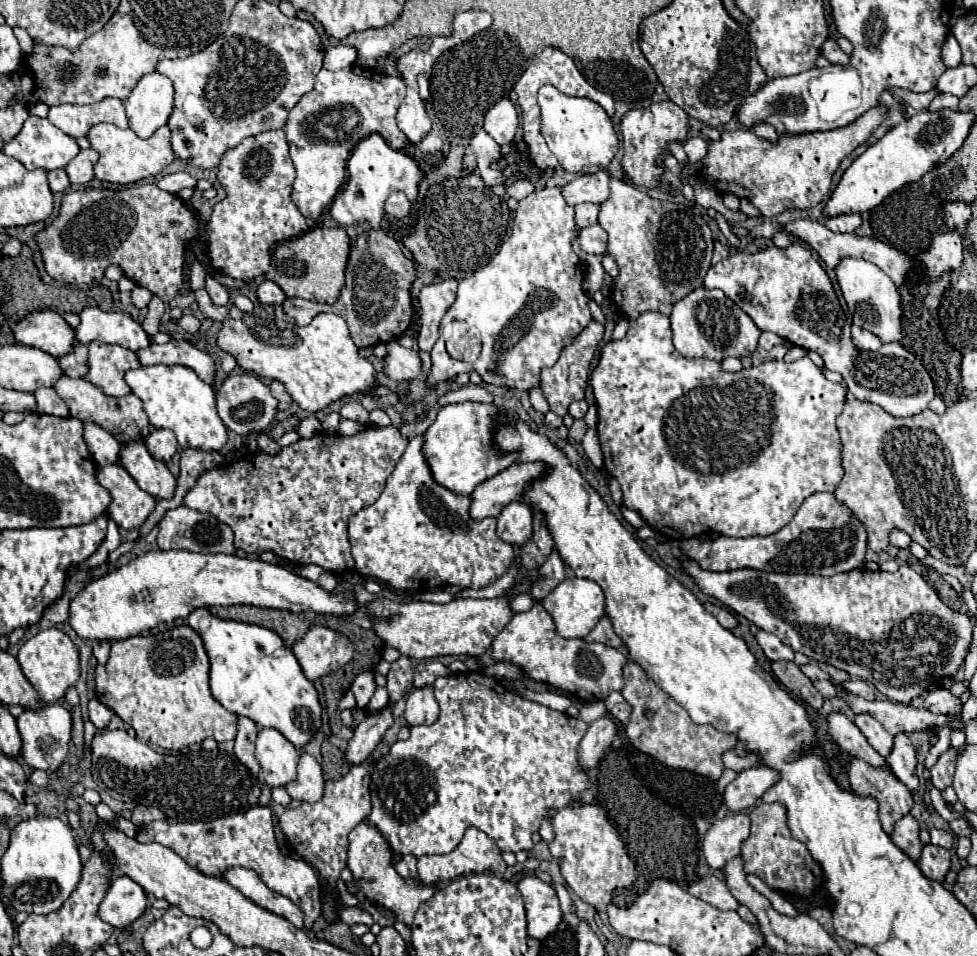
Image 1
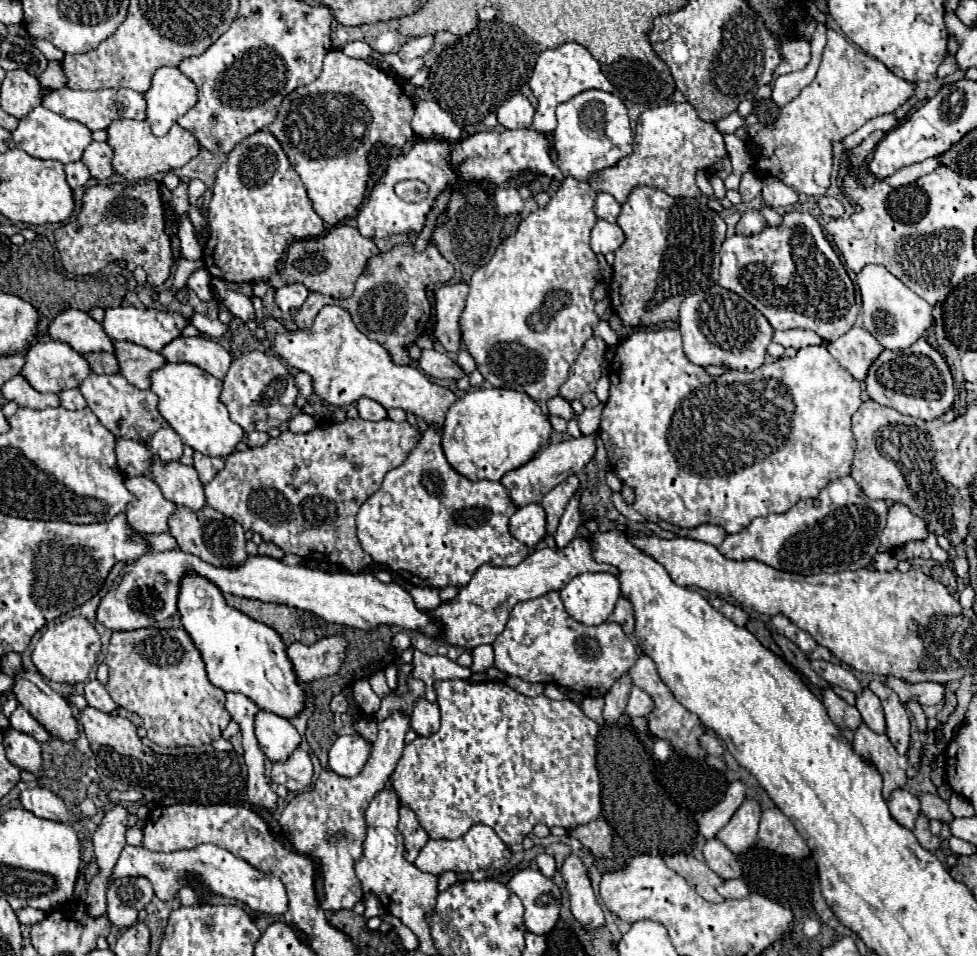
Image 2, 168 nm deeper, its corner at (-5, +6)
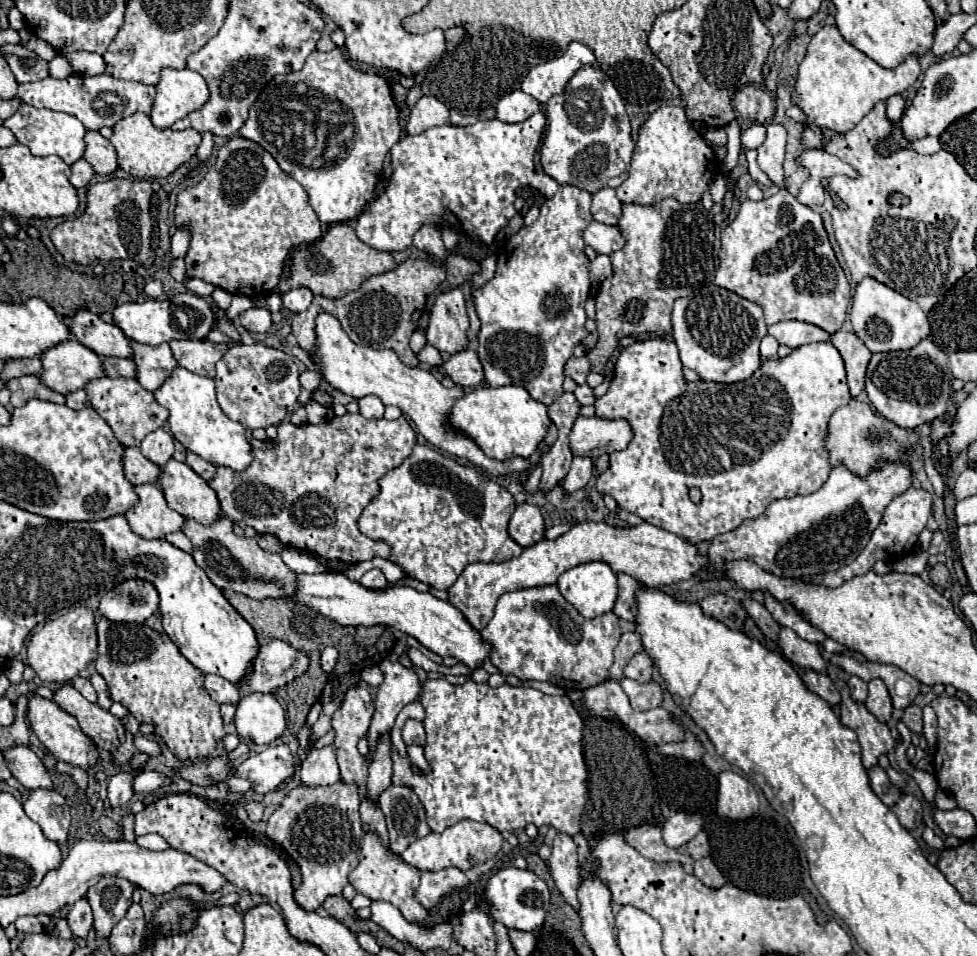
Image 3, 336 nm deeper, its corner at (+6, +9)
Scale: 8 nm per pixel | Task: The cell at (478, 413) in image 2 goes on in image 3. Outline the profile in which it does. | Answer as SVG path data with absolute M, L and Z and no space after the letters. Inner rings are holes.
M481 385L475 391L463 395L449 413L449 421L455 429L475 439L475 443L493 459L507 461L513 457L531 457L539 443L545 439L551 419L547 407L535 401L525 387L489 387Z

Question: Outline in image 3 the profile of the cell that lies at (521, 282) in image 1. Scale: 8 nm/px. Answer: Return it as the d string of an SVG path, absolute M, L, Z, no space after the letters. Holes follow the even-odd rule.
M561 185L559 191L541 205L537 221L531 227L521 227L519 233L509 239L507 251L499 255L495 277L485 287L473 291L477 315L481 319L477 355L485 371L485 381L491 387L521 385L545 405L551 405L563 395L565 363L573 355L573 349L587 337L583 305L591 281L589 259L583 251L583 229L593 221L589 207L591 193L573 185Z

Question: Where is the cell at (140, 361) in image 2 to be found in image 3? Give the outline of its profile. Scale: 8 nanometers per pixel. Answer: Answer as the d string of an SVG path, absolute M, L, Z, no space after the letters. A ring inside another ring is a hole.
M135 341L133 351L133 361L137 363L137 381L149 391L157 391L177 367L177 361L167 343L151 347Z

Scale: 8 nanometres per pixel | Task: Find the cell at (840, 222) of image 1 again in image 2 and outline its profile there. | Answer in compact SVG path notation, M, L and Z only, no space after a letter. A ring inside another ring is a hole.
M822 196L818 200L818 206L820 206L822 214L830 216L830 218L840 218L844 214L844 204L836 198L830 198L830 196Z

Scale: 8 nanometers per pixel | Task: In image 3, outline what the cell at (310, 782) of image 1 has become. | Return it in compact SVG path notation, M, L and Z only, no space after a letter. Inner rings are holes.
M285 743L271 745L261 753L249 755L237 769L235 777L249 779L253 791L259 795L271 793L285 777L293 775L293 755Z

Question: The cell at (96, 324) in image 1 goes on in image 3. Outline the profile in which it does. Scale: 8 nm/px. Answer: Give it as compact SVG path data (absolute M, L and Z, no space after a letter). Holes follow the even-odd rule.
M193 293L175 295L165 301L147 299L143 303L125 303L113 311L115 325L119 325L127 337L147 345L161 345L173 339L205 339L215 327L217 311L203 297Z

